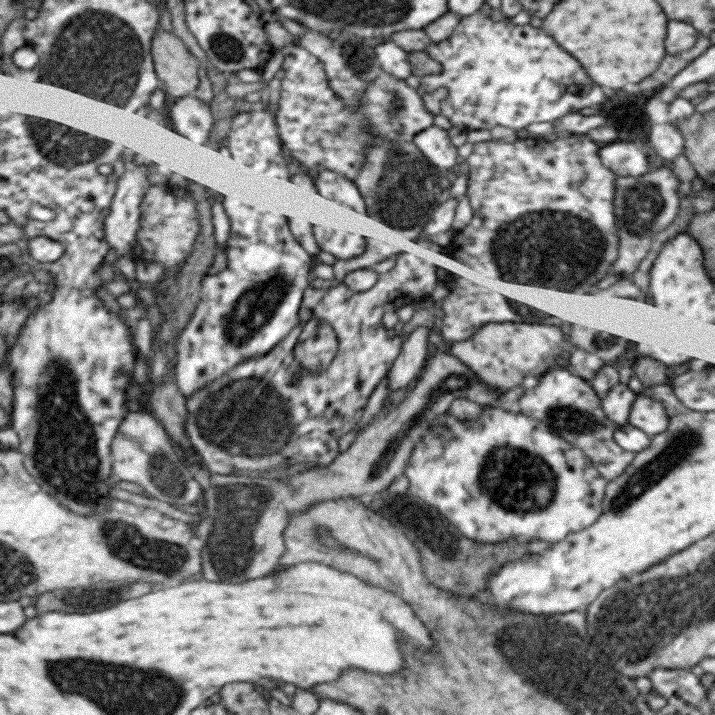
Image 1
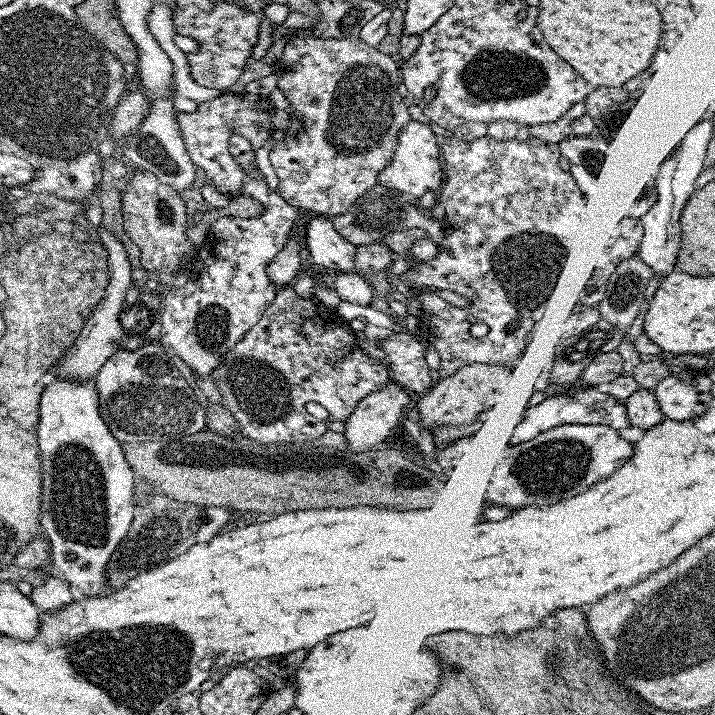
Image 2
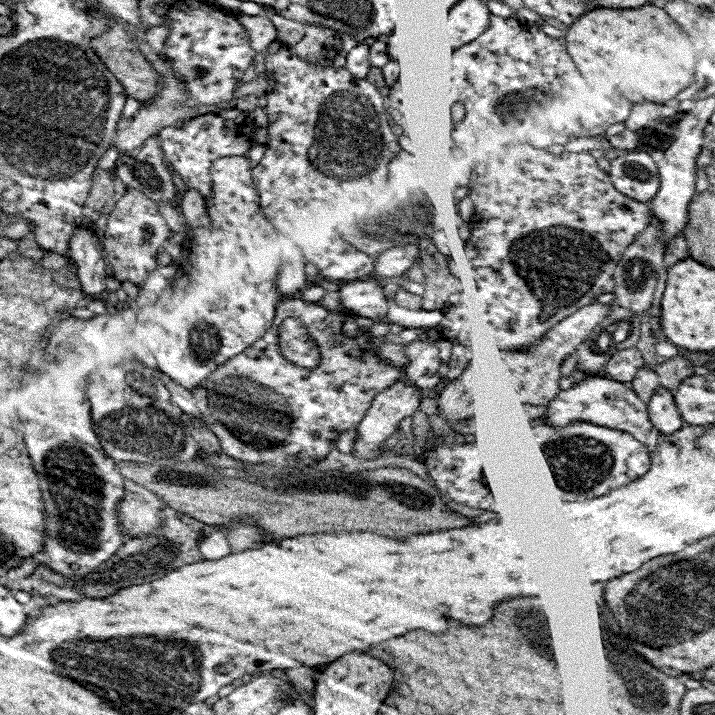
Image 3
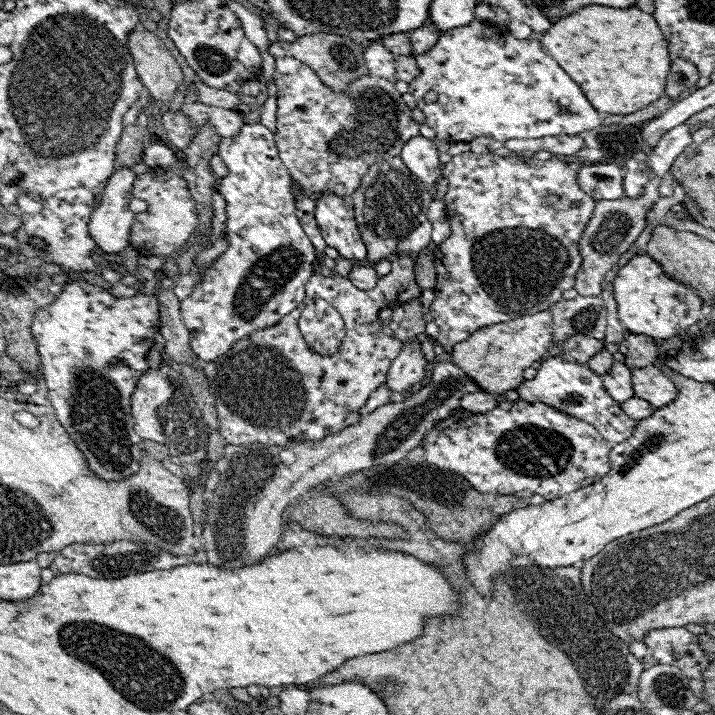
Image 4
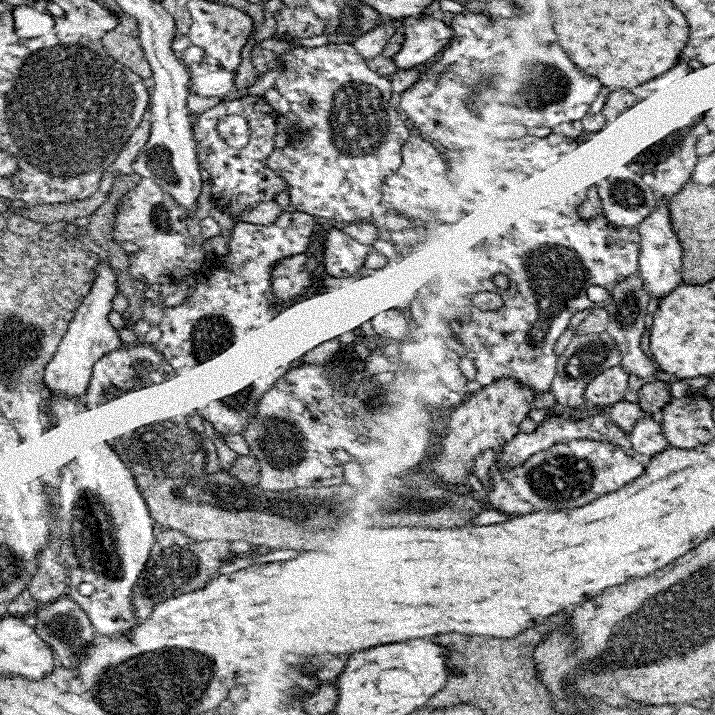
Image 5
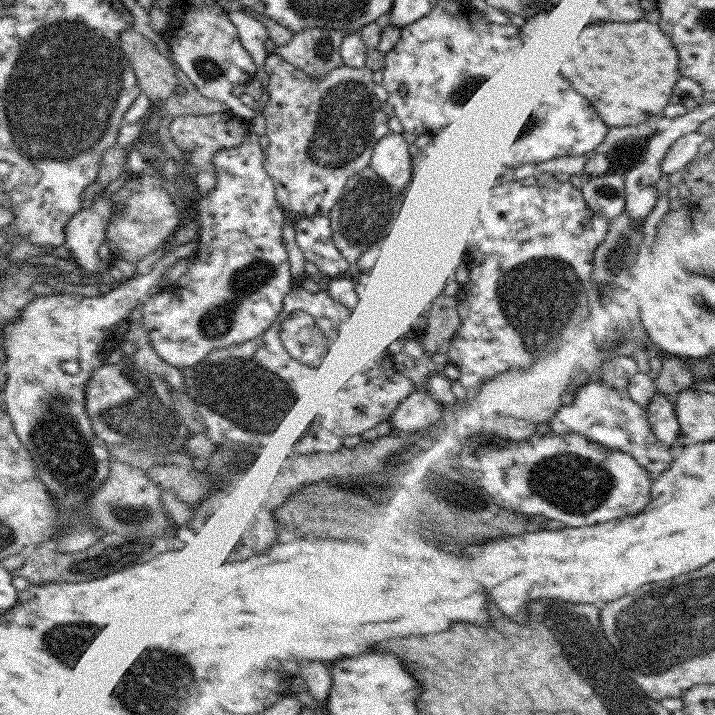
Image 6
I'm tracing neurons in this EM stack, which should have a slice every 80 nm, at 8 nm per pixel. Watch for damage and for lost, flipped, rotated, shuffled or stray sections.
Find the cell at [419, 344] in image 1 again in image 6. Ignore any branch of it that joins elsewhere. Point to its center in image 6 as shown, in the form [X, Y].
[415, 412]

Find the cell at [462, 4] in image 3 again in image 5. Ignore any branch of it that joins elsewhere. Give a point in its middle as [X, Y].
[423, 38]

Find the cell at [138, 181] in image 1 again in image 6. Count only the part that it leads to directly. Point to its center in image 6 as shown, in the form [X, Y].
[84, 232]

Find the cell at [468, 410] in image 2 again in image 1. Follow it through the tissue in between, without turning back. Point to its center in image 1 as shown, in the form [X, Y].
[500, 354]

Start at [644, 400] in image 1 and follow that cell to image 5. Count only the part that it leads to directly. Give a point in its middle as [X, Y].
[685, 421]

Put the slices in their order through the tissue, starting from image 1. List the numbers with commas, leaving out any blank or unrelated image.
1, 4, 6, 3, 2, 5

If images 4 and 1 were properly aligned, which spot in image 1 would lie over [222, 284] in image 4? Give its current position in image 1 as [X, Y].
[214, 312]

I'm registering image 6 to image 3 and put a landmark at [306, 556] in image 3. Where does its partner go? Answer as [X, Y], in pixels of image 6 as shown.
[309, 557]

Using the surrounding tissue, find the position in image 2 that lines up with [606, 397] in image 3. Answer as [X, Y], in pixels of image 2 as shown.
[583, 396]

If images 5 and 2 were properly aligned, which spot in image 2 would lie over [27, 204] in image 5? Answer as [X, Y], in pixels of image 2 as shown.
[30, 190]

